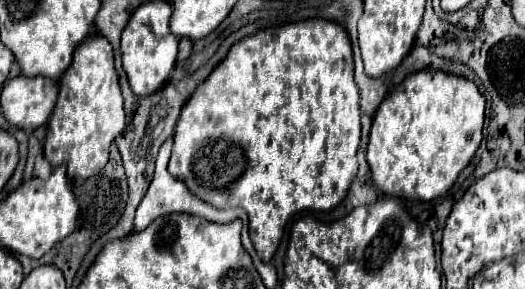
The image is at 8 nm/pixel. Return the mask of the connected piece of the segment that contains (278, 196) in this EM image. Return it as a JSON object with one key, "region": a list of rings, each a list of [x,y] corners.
{"region":[[[314,18],[266,28],[236,42],[226,54],[226,58],[212,70],[212,74],[196,88],[192,98],[184,104],[174,132],[174,148],[168,162],[168,172],[174,178],[182,180],[190,192],[194,192],[200,200],[212,204],[214,208],[228,208],[228,204],[240,204],[250,216],[250,238],[256,252],[262,256],[264,262],[270,262],[282,238],[282,228],[292,214],[302,210],[332,210],[346,198],[358,170],[356,150],[360,142],[360,116],[362,110],[358,104],[358,86],[354,82],[352,46],[344,24],[334,20]]]}

